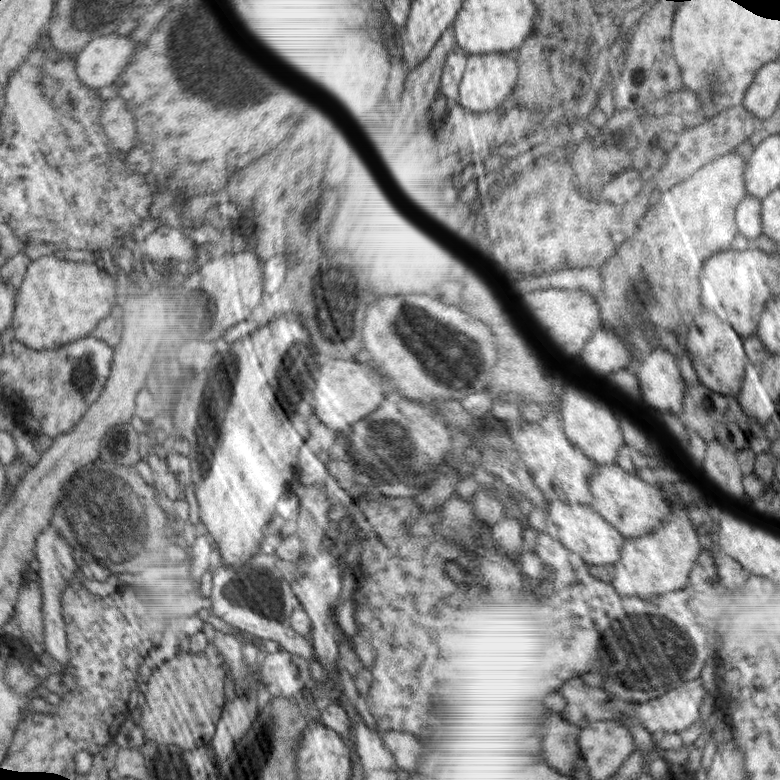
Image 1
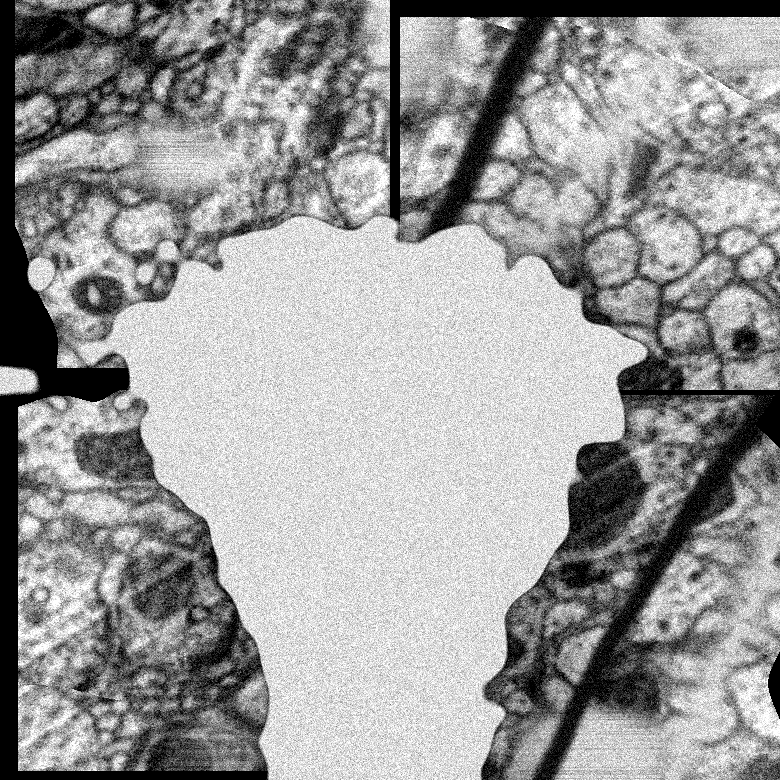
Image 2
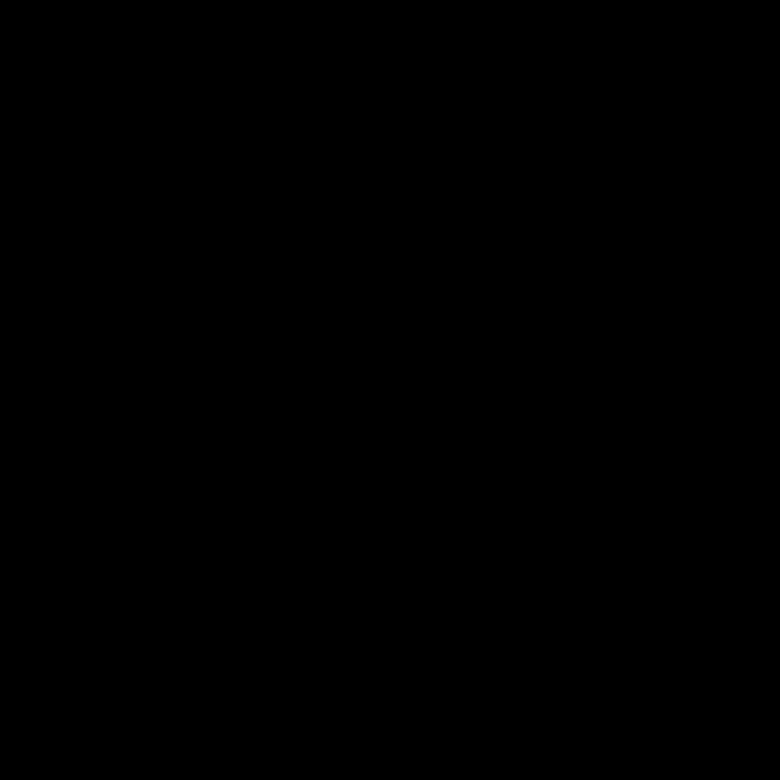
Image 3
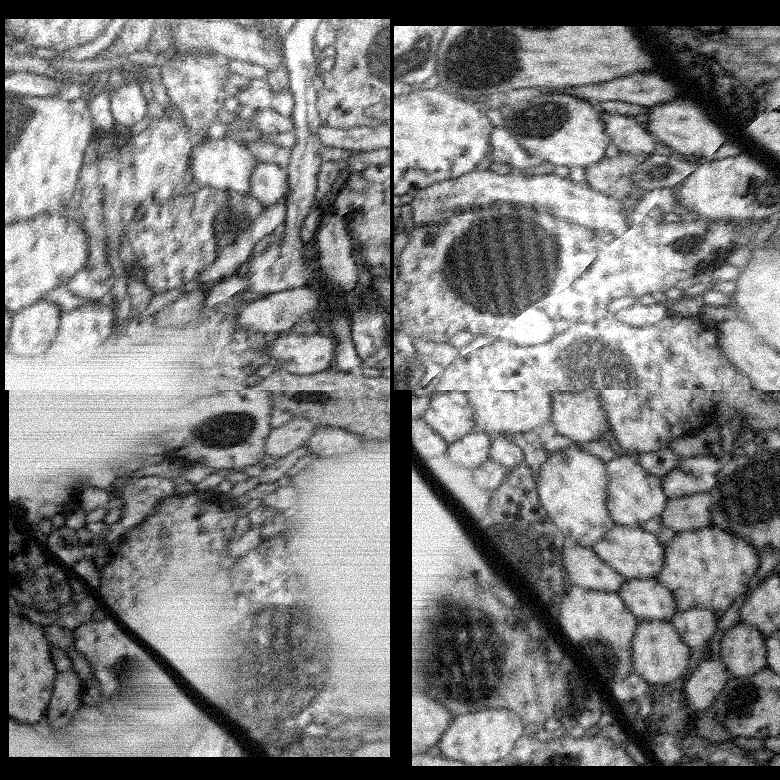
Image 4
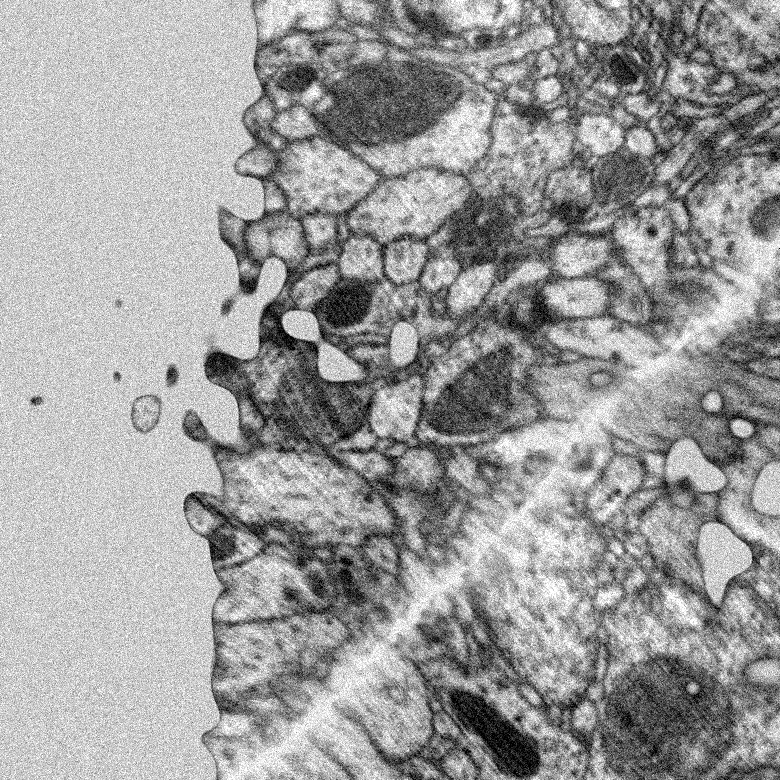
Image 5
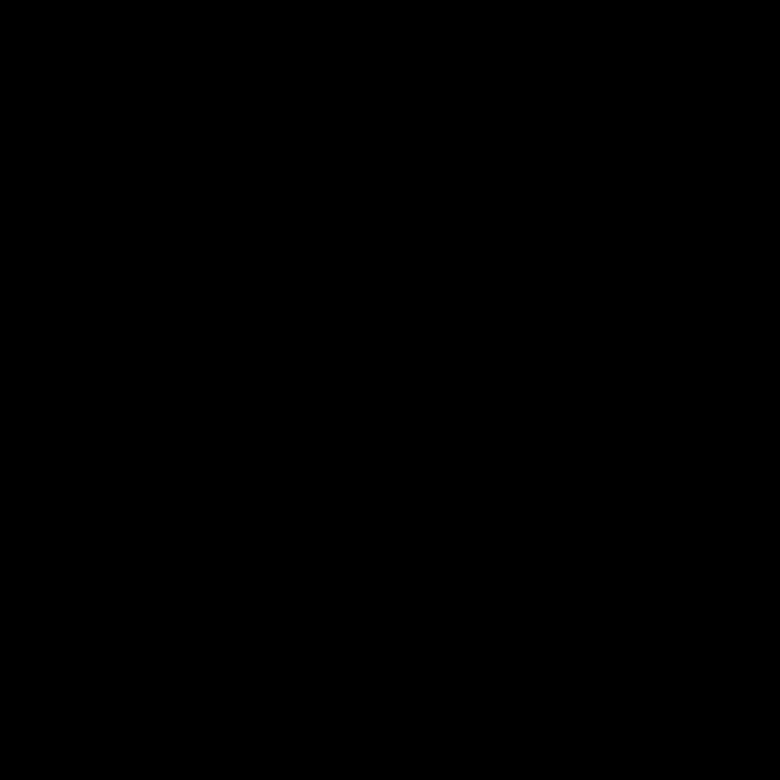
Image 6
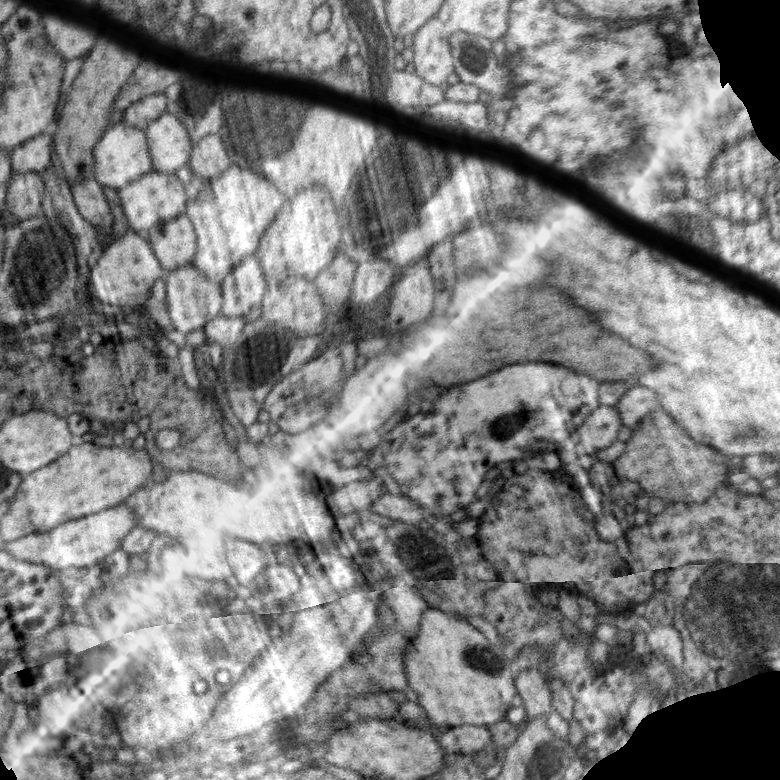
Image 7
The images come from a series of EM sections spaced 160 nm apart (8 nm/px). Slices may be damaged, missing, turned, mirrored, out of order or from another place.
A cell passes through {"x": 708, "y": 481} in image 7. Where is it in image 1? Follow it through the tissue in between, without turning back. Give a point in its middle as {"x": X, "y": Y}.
{"x": 184, "y": 700}

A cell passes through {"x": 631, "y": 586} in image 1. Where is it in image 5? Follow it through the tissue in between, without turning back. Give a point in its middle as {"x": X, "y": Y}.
{"x": 417, "y": 206}

